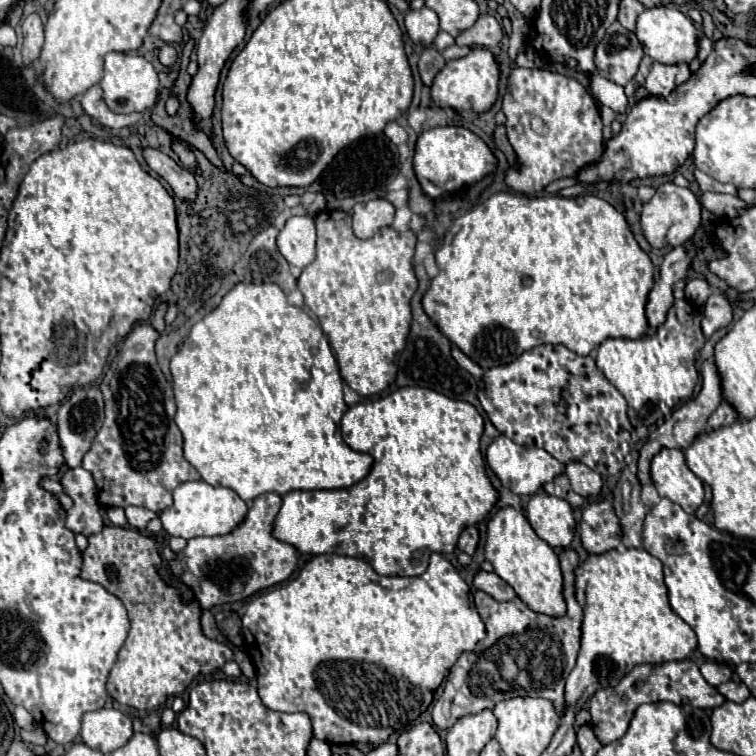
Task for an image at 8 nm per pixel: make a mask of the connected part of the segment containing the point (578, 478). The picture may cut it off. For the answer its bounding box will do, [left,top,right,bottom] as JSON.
[564,461,602,501]

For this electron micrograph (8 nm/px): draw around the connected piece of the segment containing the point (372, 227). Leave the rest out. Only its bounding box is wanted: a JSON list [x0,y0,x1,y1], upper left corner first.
[350,199,394,239]

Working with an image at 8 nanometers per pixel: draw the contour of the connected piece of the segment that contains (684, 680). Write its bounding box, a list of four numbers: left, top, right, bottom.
[590,659,726,745]

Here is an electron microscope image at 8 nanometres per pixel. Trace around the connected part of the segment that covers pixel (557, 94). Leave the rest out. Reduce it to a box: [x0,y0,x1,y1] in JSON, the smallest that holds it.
[502,67,602,195]

